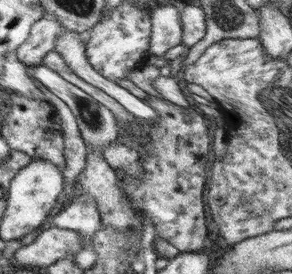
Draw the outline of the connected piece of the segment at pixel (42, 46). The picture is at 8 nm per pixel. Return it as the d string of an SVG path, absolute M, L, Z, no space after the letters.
M42 18L29 29L29 37L23 45L17 47L17 58L30 66L41 65L43 57L57 47L57 35L61 33L61 24L54 19Z

